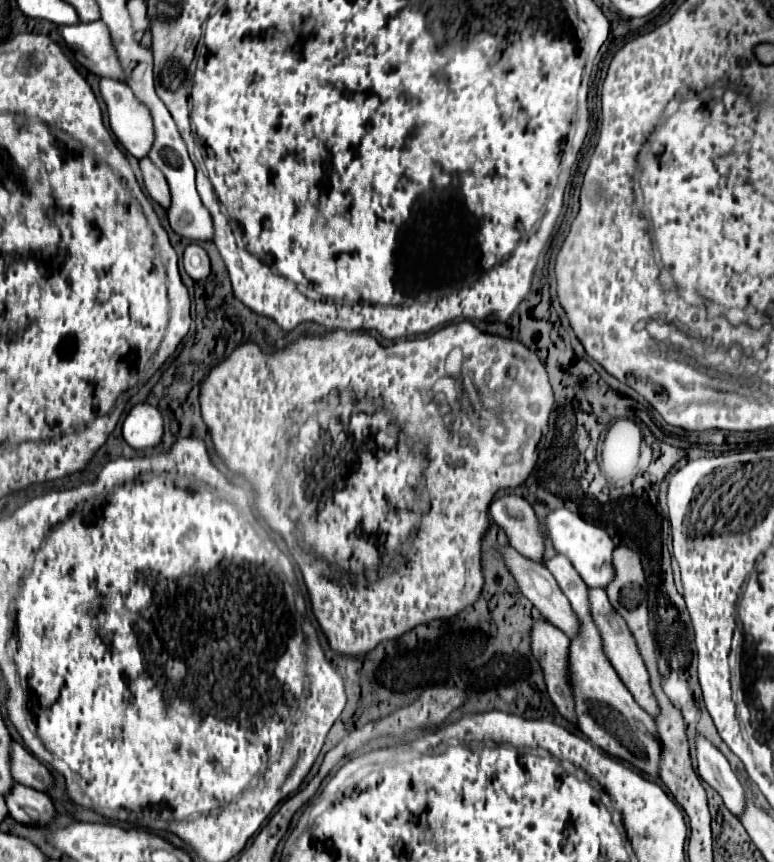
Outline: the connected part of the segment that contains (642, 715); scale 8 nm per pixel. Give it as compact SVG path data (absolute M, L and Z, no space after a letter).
M557 554L549 562L545 562L549 572L555 576L559 588L565 592L569 598L573 610L577 612L581 620L581 634L579 638L571 640L571 686L573 686L573 696L575 696L575 710L577 710L577 720L579 720L579 730L591 740L593 746L601 748L603 752L629 762L637 770L659 778L659 754L661 754L661 742L657 734L657 724L653 716L649 716L631 696L631 692L625 688L621 678L617 676L615 668L609 664L605 650L603 650L603 640L601 634L591 618L589 612L589 594L587 594L587 584L583 578L577 574L573 564L563 556Z

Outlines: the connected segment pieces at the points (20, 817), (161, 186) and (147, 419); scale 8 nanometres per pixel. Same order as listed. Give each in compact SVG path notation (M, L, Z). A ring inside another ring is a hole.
M15 784L13 792L5 796L5 802L7 802L9 814L19 824L45 826L57 816L55 804L47 794L37 792L33 788L25 788L23 784Z
M149 158L141 160L141 170L143 170L143 182L145 182L149 196L155 202L159 202L163 208L169 208L171 206L171 192L169 192L169 184L167 184L165 176L153 166L153 162Z
M137 404L123 422L123 438L133 450L147 450L161 444L163 416L157 408Z

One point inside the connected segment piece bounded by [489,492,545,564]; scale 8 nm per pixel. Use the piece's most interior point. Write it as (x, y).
(513, 513)

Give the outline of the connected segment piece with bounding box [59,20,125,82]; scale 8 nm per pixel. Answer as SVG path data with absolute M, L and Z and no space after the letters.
M101 20L89 24L81 22L75 26L61 26L59 34L73 50L77 62L87 66L89 72L101 78L113 78L125 82L125 72L111 42L109 28Z

